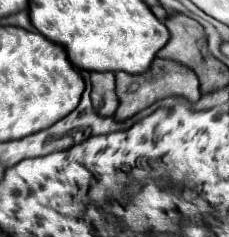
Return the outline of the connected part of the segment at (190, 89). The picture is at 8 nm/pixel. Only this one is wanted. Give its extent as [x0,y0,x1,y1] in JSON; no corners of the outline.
[114,58,202,120]

